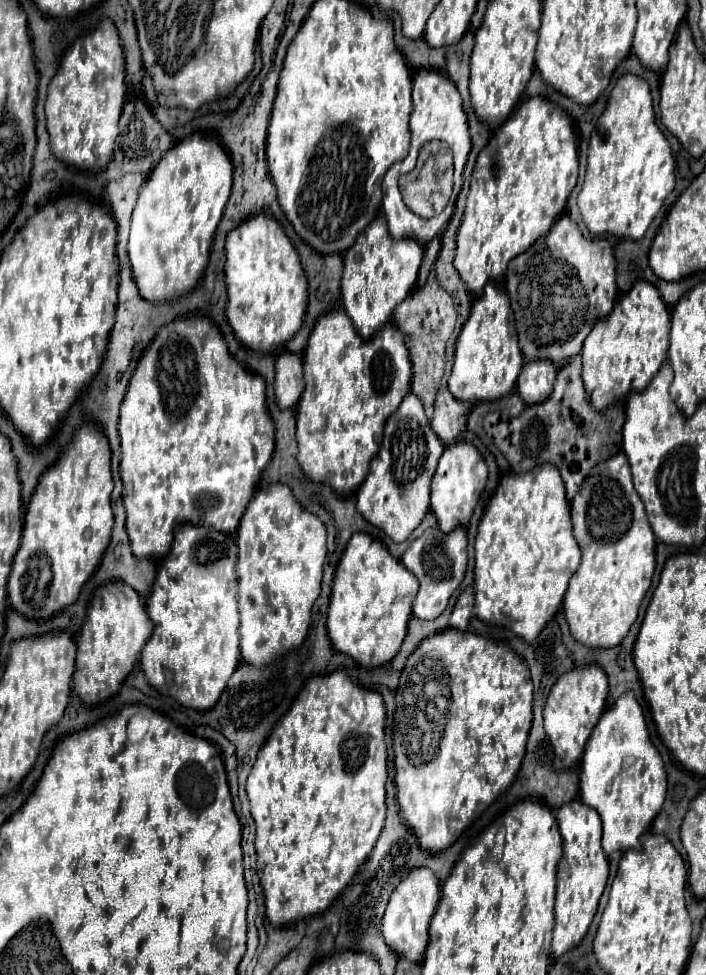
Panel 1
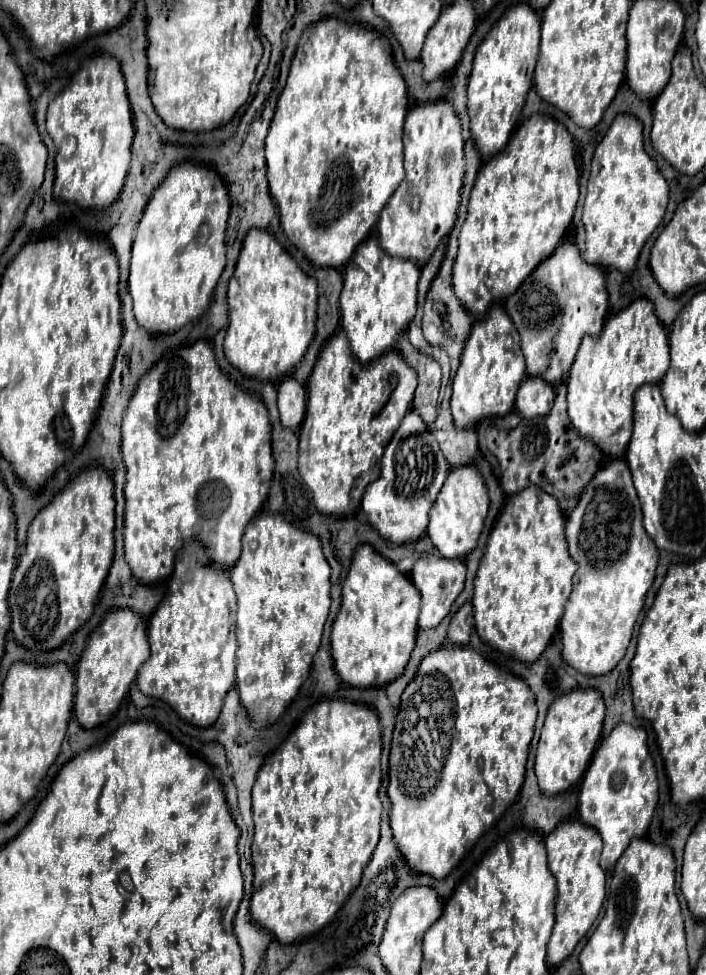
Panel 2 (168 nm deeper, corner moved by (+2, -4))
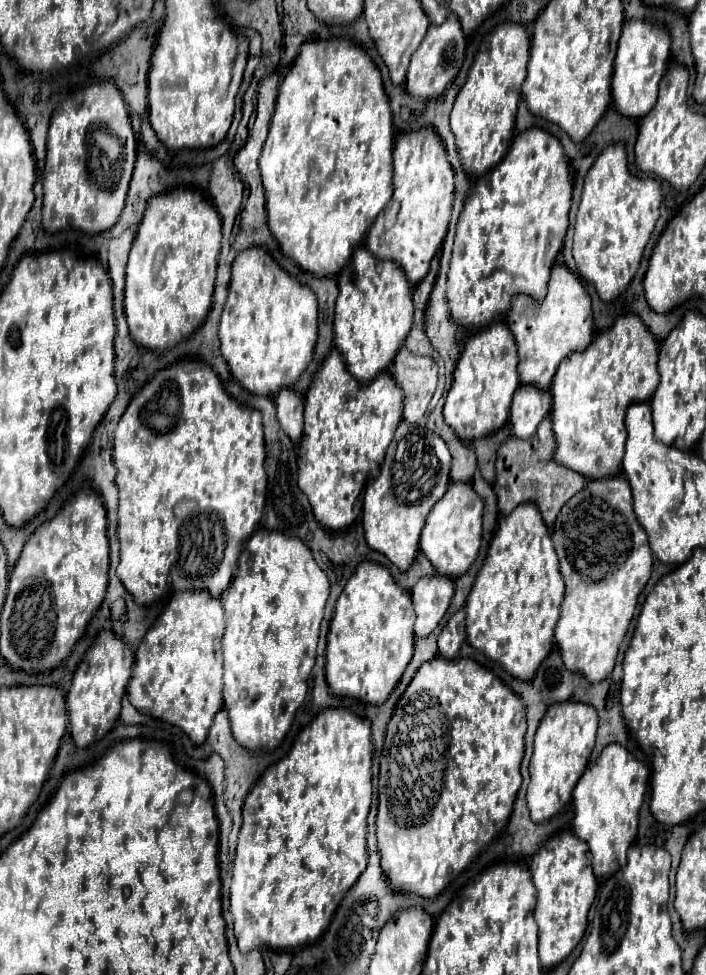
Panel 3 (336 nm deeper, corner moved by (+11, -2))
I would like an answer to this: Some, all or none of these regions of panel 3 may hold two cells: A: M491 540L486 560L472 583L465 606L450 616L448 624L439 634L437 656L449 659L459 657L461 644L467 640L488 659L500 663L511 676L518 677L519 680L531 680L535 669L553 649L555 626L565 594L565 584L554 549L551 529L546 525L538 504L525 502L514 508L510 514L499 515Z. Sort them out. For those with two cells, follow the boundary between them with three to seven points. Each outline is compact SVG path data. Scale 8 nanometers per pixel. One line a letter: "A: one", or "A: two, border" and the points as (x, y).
A: two, border (463, 609), (465, 624), (466, 639)

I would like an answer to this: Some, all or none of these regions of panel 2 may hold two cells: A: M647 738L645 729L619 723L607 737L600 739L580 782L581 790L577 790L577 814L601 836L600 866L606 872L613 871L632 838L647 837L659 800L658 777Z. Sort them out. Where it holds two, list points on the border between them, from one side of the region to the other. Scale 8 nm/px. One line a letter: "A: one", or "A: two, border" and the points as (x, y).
A: one

